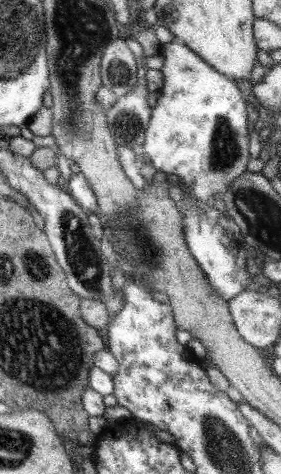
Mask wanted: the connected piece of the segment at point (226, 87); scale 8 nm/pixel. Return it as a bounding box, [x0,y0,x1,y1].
[144,40,248,204]

